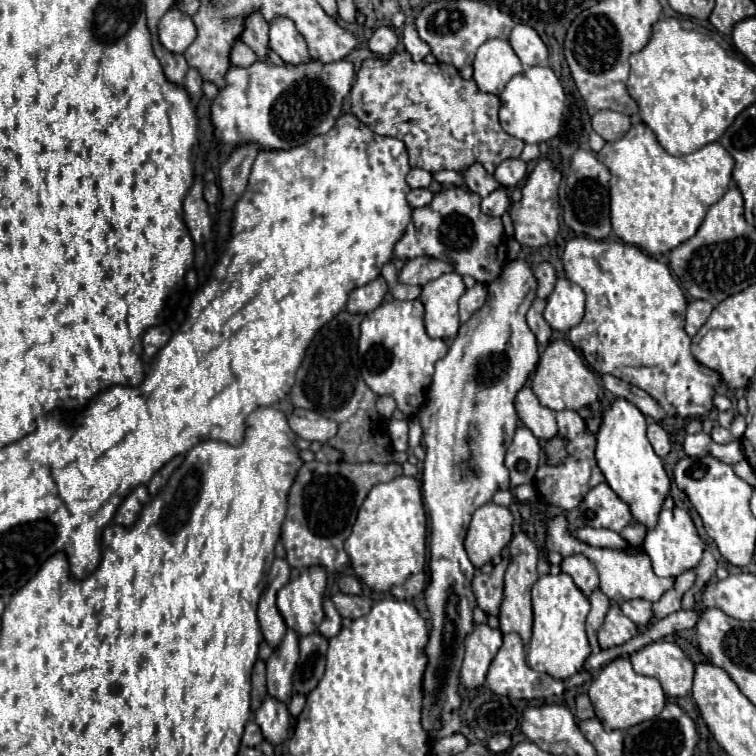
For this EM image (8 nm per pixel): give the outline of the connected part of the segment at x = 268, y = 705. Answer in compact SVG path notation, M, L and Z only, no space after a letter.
M266 696L260 710L254 714L256 724L262 730L262 736L272 746L282 744L288 738L288 726L290 726L290 714L284 702L278 702L272 696Z

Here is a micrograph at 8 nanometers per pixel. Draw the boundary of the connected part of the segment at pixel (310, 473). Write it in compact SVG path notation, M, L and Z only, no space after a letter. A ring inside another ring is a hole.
M306 462L288 494L288 514L282 524L282 542L286 548L286 562L292 568L304 570L320 566L328 574L342 572L348 564L344 540L350 536L356 522L356 506L364 502L370 488L378 482L390 482L402 474L402 466L388 464L348 464L348 462ZM374 478L374 482L372 482Z

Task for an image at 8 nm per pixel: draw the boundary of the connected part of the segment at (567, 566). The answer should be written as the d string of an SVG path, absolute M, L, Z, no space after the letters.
M574 554L574 556L566 556L560 564L562 572L570 574L576 582L576 586L586 594L590 596L592 590L598 586L598 572L596 572L596 566L582 554Z

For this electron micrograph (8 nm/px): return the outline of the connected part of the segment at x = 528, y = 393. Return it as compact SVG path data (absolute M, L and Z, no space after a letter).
M524 386L518 394L516 394L516 412L518 418L524 422L526 428L532 430L532 434L540 440L550 440L556 436L558 428L556 428L556 414L548 408L544 408L536 394Z

